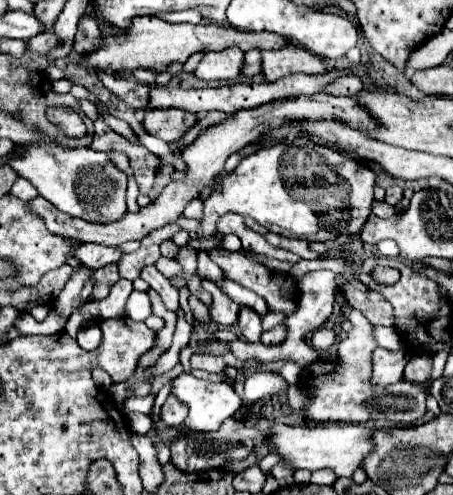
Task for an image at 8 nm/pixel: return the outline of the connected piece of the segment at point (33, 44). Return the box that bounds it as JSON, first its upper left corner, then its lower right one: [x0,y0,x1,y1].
[27,32,61,56]

